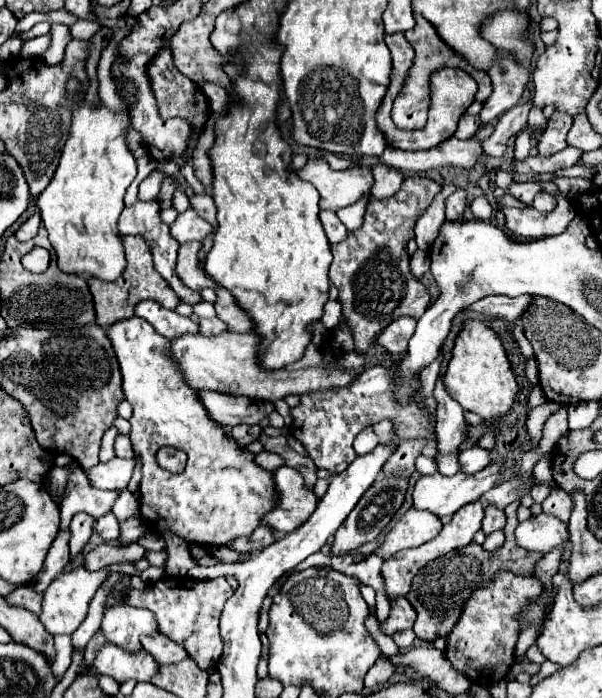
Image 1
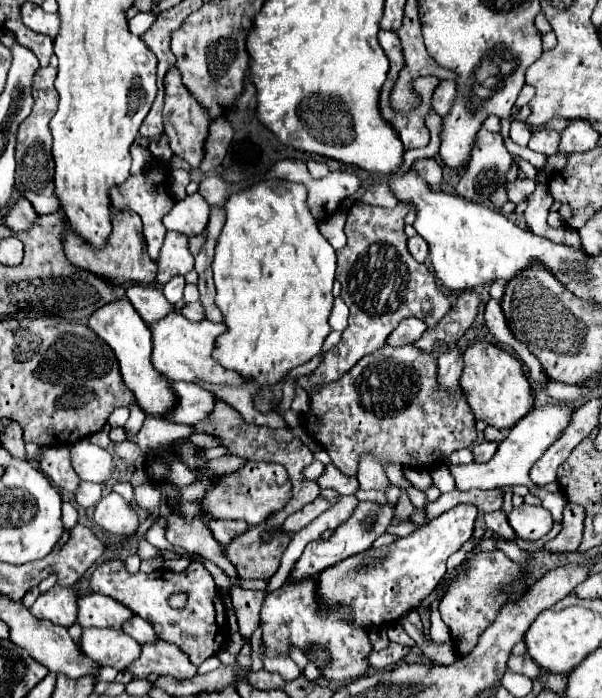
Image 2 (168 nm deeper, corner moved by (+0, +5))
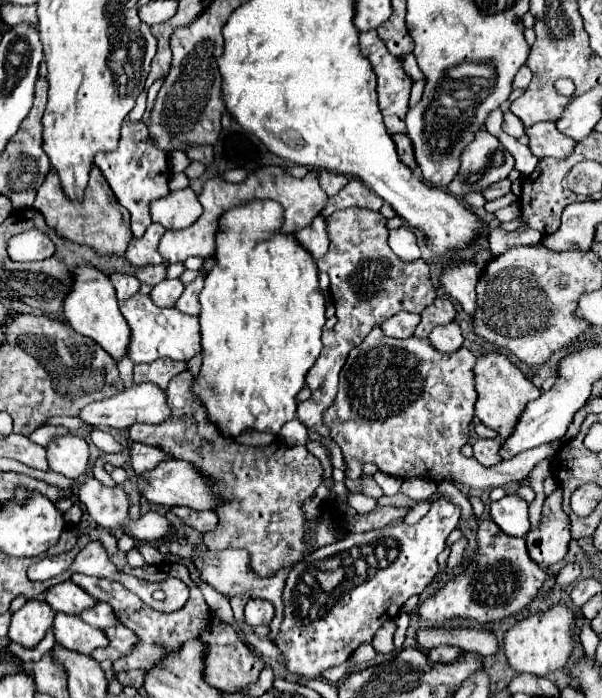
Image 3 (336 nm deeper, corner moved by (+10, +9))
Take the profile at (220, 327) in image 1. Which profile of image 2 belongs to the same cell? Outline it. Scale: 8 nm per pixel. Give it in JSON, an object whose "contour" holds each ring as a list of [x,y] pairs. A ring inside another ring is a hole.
{"contour":[[[192,302],[192,304],[184,304],[184,306],[180,308],[180,314],[182,314],[182,316],[186,316],[188,320],[194,320],[194,322],[198,322],[198,320],[204,320],[204,314],[202,314],[202,306],[198,306],[198,302]]]}

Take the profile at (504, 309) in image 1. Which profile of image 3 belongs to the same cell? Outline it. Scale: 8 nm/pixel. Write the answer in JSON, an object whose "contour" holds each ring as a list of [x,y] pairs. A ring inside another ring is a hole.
{"contour":[[[436,298],[434,304],[430,304],[420,316],[422,316],[422,320],[420,320],[418,328],[414,330],[414,336],[420,340],[426,340],[430,330],[452,322],[456,318],[456,310],[454,310],[454,304],[450,302],[450,298]]]}

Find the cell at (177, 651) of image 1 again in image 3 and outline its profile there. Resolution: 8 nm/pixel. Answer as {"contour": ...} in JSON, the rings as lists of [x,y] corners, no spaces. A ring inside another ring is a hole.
{"contour":[[[98,602],[94,608],[82,612],[80,618],[82,618],[86,624],[90,624],[90,626],[94,626],[94,628],[100,628],[100,630],[106,630],[106,628],[118,624],[116,614],[112,614],[112,606],[104,604],[104,602]]]}

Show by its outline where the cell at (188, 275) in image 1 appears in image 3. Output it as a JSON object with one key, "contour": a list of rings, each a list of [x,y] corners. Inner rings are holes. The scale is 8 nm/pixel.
{"contour":[[[150,224],[142,238],[132,238],[132,242],[126,250],[126,260],[132,266],[140,266],[140,268],[148,266],[148,264],[166,264],[158,252],[158,244],[160,244],[160,238],[164,236],[164,232],[166,232],[164,226]]]}

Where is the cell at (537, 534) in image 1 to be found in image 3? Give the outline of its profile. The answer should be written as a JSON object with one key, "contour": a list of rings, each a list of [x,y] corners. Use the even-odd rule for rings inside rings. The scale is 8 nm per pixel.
{"contour":[[[504,496],[502,500],[492,502],[490,516],[508,536],[526,536],[530,530],[528,502],[518,496]]]}

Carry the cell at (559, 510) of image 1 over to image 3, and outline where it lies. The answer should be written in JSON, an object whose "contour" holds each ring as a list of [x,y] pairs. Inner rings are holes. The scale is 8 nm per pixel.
{"contour":[[[556,488],[544,504],[542,524],[538,530],[530,530],[526,534],[526,546],[530,558],[546,568],[560,562],[570,544],[570,520],[562,510],[562,492]]]}

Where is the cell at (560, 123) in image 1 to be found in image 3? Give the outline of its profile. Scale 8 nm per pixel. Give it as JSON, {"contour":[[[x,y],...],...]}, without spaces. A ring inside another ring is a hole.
{"contour":[[[538,122],[536,126],[526,128],[526,136],[530,138],[528,148],[536,158],[566,158],[576,144],[572,138],[560,134],[554,122]]]}

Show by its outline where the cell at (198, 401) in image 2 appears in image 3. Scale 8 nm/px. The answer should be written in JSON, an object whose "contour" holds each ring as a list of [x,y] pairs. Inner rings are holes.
{"contour":[[[152,382],[148,384],[134,384],[132,388],[112,396],[112,398],[104,398],[98,402],[88,404],[82,412],[80,418],[90,424],[90,426],[112,426],[112,428],[130,428],[134,422],[146,422],[146,424],[160,424],[166,422],[170,418],[170,410],[168,410],[168,402],[164,398],[164,390],[160,390],[160,386],[152,386]]]}

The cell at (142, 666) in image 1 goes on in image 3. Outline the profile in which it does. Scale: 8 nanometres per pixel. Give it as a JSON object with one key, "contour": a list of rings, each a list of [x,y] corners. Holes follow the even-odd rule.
{"contour":[[[56,614],[52,628],[56,642],[74,652],[92,654],[92,650],[108,646],[108,636],[102,630],[88,626],[80,616]]]}

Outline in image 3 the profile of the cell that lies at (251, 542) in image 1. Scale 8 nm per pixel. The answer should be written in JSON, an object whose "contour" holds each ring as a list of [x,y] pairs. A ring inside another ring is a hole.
{"contour":[[[170,508],[170,510],[202,534],[212,532],[218,526],[218,518],[216,518],[214,510],[206,510],[206,512],[196,512],[192,508]]]}

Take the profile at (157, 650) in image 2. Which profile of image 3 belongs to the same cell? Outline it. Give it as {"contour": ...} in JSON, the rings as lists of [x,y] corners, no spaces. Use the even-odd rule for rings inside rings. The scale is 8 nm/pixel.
{"contour":[[[124,624],[112,626],[104,632],[110,638],[110,644],[108,644],[108,648],[98,648],[92,652],[92,658],[98,662],[102,662],[102,660],[116,662],[118,658],[128,656],[132,652],[132,646],[136,646],[136,634],[132,634],[132,630],[128,630],[128,628],[124,628]]]}

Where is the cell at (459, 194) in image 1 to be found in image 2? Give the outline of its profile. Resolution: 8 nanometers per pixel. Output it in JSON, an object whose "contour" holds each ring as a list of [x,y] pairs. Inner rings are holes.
{"contour":[[[482,128],[466,172],[456,184],[456,194],[472,202],[486,200],[494,190],[506,184],[506,174],[512,162],[512,154],[506,150],[502,136]]]}

